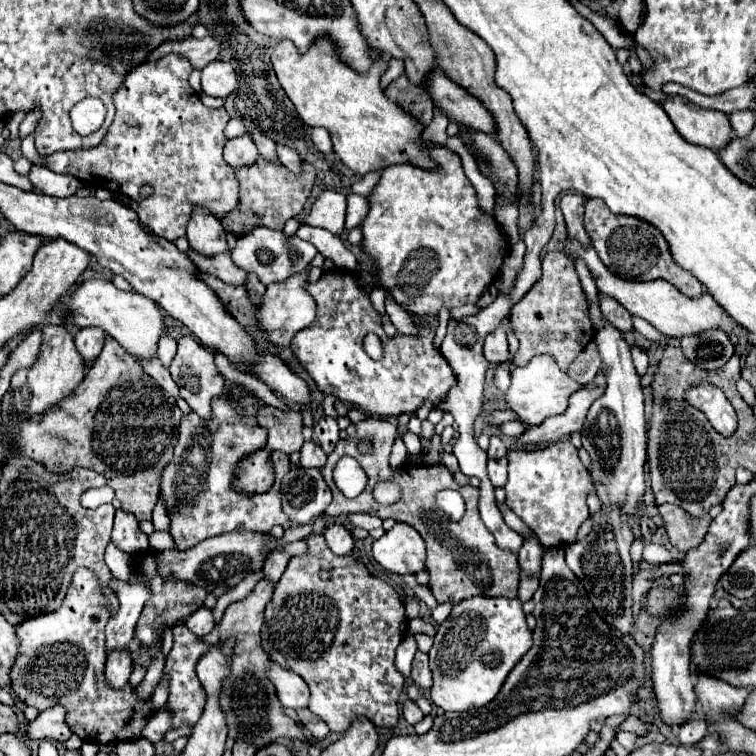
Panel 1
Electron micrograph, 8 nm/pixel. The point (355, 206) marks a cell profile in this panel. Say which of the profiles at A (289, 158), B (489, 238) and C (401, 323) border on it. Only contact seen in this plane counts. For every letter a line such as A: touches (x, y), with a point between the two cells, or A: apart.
A: apart
B: touches (367, 211)
C: apart

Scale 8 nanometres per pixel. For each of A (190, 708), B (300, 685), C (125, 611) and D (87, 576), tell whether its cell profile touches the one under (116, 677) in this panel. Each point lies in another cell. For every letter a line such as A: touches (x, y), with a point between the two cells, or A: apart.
A: apart
B: apart
C: touches (116, 649)
D: touches (107, 680)

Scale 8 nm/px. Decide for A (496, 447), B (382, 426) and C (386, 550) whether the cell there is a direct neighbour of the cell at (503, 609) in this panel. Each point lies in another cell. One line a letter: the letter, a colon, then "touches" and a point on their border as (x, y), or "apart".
A: apart
B: touches (484, 596)
C: apart

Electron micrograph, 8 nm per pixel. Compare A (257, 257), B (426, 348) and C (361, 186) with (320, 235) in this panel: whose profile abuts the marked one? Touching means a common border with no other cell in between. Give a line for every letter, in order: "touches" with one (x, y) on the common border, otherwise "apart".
A: touches (308, 241)
B: touches (344, 269)
C: apart

